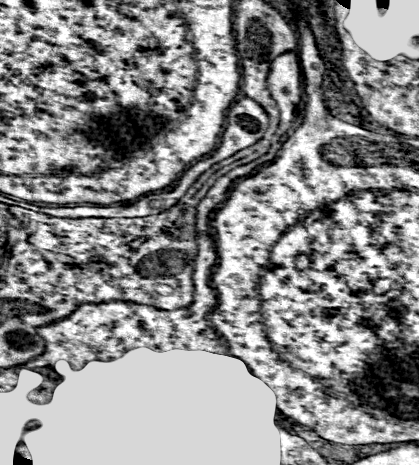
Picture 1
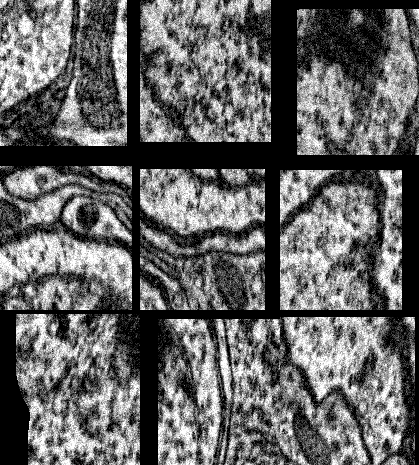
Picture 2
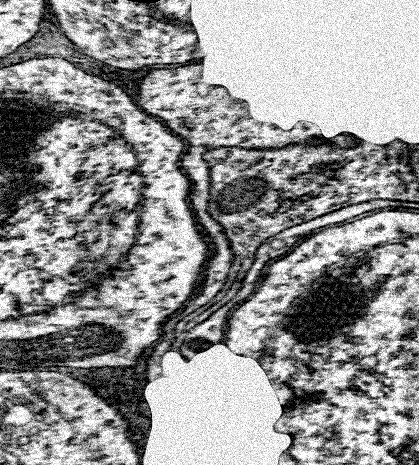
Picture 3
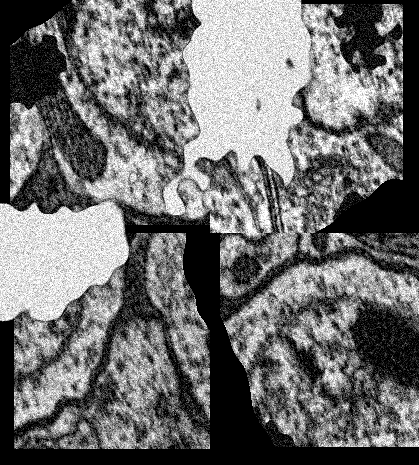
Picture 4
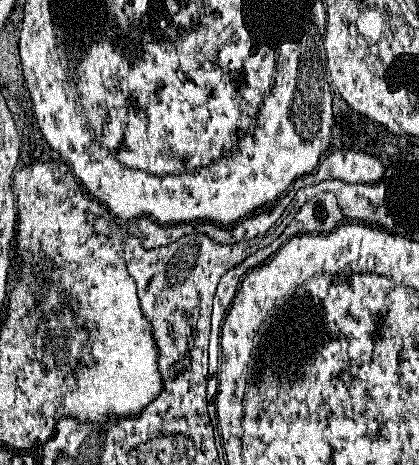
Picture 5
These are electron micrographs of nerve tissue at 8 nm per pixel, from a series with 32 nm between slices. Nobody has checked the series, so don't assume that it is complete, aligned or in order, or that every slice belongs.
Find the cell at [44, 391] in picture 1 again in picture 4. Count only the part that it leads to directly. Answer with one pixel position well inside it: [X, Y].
[347, 77]

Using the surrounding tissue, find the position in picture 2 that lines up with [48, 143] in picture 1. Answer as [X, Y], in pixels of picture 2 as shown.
[164, 408]

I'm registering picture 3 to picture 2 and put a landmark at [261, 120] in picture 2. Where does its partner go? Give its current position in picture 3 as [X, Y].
[108, 173]

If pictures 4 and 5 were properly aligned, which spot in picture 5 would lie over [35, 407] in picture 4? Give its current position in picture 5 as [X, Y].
[174, 209]

